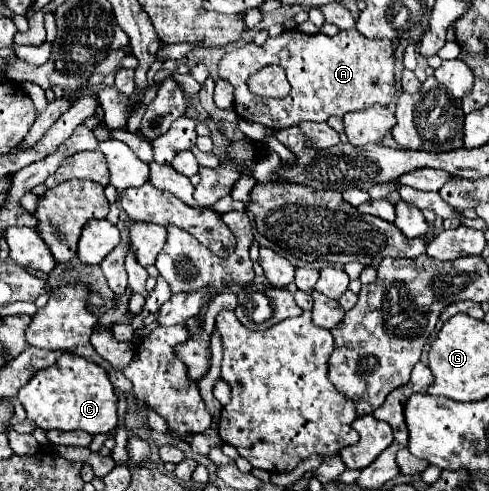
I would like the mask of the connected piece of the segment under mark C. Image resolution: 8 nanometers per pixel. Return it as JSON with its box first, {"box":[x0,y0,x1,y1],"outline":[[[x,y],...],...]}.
{"box":[18,354,118,434],"outline":[[[64,354],[54,366],[36,372],[30,382],[18,390],[18,400],[26,410],[26,418],[42,430],[84,430],[88,434],[108,434],[118,424],[118,398],[104,368],[76,354]]]}

